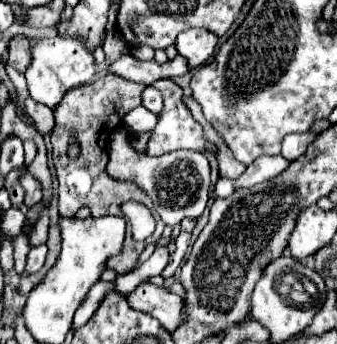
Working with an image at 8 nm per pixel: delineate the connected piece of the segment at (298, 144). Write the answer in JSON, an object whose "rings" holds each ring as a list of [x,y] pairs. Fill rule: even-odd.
{"rings":[[[313,130],[303,132],[303,134],[287,134],[287,138],[283,140],[283,152],[281,152],[281,156],[283,156],[285,160],[293,162],[295,158],[299,158],[299,156],[307,150],[307,146],[309,146],[315,138],[317,138],[317,134],[315,134]]]}

